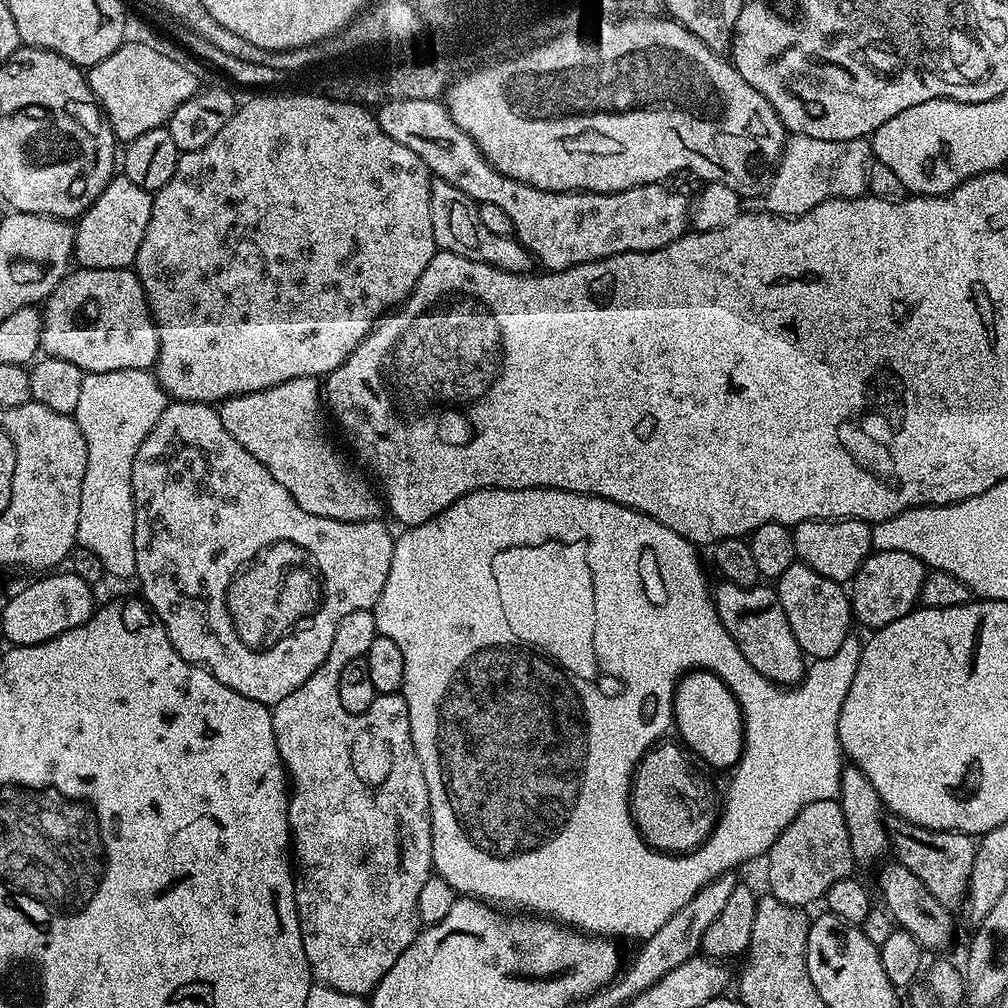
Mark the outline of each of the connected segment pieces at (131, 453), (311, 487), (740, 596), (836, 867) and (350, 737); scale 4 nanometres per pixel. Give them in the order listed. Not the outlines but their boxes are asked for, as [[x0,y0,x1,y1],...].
[[74,368,170,581],[218,377,382,522],[714,582,806,686],[766,800,853,908],[272,611,433,997]]

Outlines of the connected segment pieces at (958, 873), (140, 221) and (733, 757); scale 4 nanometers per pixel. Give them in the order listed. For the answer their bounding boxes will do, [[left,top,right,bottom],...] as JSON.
[[886,815,977,910],[74,174,153,268],[672,669,744,770]]

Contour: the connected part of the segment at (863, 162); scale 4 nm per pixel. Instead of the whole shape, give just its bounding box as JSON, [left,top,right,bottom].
[763,136,873,216]

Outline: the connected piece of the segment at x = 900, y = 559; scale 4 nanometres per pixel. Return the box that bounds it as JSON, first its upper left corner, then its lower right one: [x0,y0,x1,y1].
[850,551,926,630]

